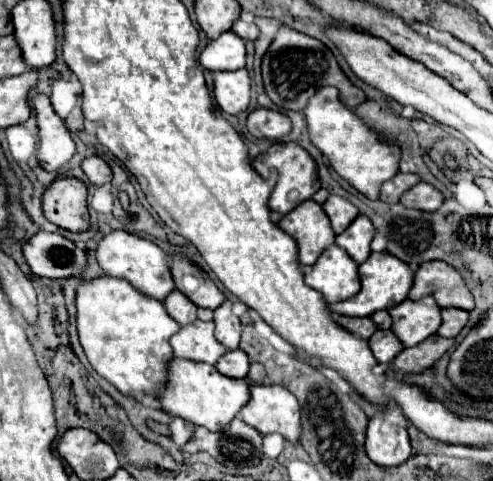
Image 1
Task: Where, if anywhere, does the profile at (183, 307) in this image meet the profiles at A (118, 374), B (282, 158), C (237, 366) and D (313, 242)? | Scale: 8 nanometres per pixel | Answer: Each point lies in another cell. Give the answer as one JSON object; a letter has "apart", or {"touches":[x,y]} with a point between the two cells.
{"A":{"touches":[169,314]},"B":"apart","C":"apart","D":"apart"}

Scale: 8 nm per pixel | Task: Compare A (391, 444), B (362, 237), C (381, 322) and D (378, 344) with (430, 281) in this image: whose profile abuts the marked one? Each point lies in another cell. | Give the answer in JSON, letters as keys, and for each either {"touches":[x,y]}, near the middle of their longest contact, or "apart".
{"A":"apart","B":"apart","C":"apart","D":"apart"}

